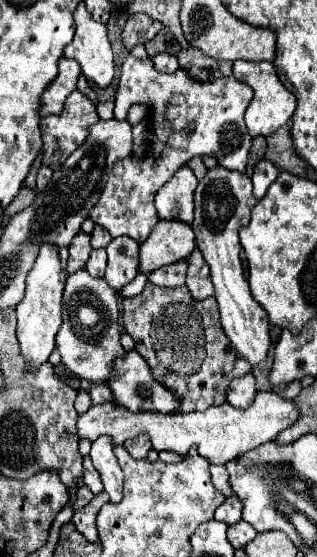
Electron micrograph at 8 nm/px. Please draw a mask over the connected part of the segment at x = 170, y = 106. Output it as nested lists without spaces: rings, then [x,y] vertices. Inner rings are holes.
[[[129,54],[121,66],[115,100],[133,100],[147,106],[151,140],[143,158],[131,154],[129,158],[115,162],[103,194],[89,212],[89,218],[107,228],[113,238],[129,236],[141,244],[151,234],[149,230],[159,222],[154,206],[155,192],[193,156],[213,156],[223,168],[245,172],[251,136],[245,128],[243,114],[251,98],[253,90],[247,84],[237,82],[233,76],[201,82],[191,78],[185,70],[161,74],[153,68],[151,58]]]

